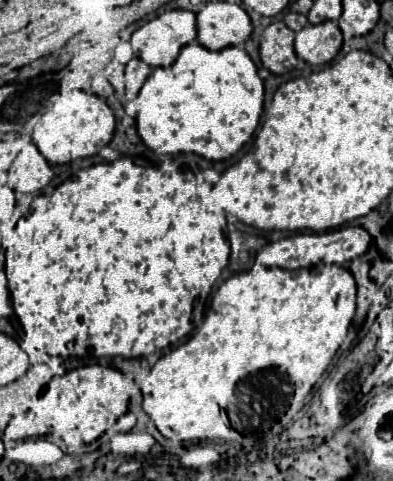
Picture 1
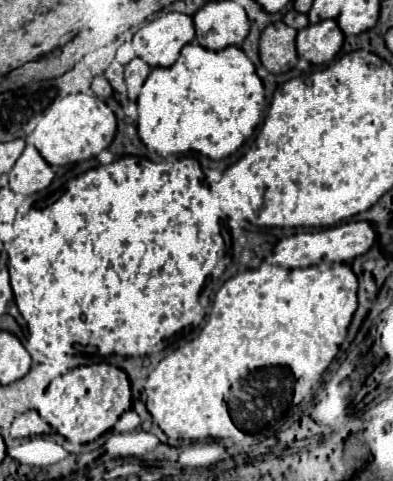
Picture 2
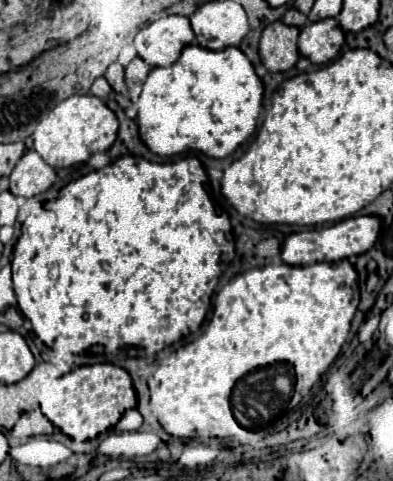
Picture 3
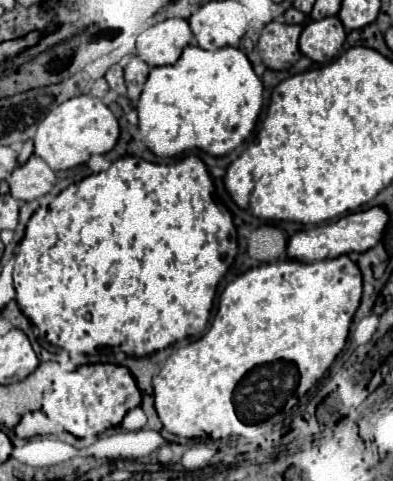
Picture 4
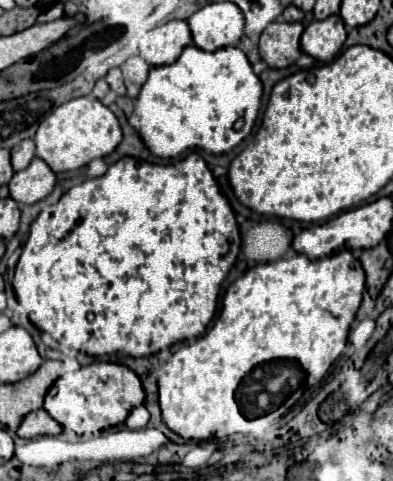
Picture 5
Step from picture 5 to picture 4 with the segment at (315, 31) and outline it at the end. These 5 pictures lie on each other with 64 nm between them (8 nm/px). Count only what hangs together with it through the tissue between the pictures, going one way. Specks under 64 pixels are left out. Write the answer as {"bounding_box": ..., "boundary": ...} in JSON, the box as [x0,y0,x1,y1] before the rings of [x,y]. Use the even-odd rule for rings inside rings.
{"bounding_box":[300,16,346,64],"boundary":[[[328,16],[304,26],[300,34],[300,50],[318,64],[328,64],[336,58],[346,40],[344,26],[338,16]]]}

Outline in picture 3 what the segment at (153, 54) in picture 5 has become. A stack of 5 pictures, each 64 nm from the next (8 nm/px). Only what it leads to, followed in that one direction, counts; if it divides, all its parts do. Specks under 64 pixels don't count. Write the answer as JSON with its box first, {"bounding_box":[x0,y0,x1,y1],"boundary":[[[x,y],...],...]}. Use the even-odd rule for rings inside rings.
{"bounding_box":[134,16,194,66],"boundary":[[[166,16],[142,28],[134,38],[138,56],[150,66],[172,66],[182,48],[194,42],[194,32],[186,16]]]}

